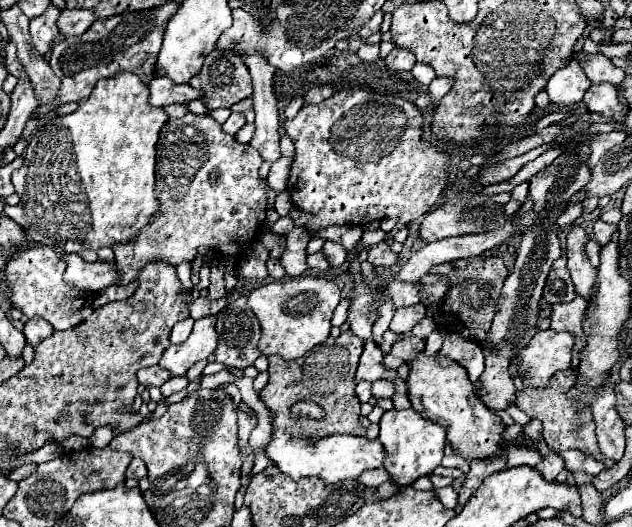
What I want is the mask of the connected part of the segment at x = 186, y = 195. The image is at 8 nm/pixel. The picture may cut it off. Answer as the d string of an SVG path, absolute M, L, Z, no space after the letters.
M186 113L180 119L168 119L156 143L156 197L160 199L160 215L152 219L152 223L144 225L140 229L140 235L136 235L132 243L114 249L118 283L128 285L130 281L138 279L140 271L148 263L166 261L170 265L178 265L182 261L194 261L198 249L206 247L216 249L226 257L224 281L226 289L234 289L238 283L236 269L244 259L244 255L256 243L260 225L264 223L268 211L270 187L258 175L260 165L262 165L260 153L256 153L256 149L250 147L248 143L238 143L230 133L222 129L222 125L210 113L206 115Z

